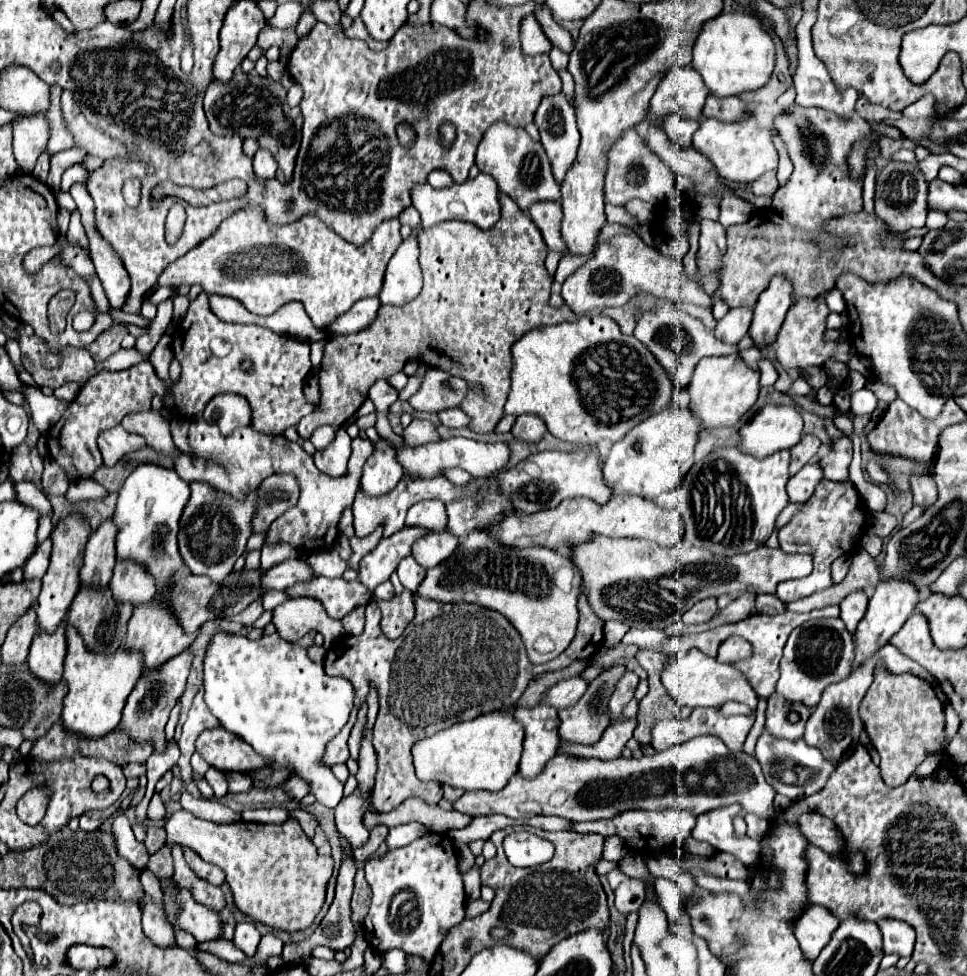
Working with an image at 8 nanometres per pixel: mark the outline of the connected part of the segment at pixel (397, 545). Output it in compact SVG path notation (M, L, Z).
M404 526L390 538L382 538L380 544L360 560L360 582L368 590L374 590L382 580L388 580L398 562L412 554L412 544L424 534L428 534L428 528Z

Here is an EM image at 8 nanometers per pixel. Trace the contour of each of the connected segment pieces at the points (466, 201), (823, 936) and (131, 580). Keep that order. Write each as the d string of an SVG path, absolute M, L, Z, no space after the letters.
M478 174L476 178L468 178L464 182L454 182L448 188L432 188L430 184L418 184L416 188L412 188L412 204L420 212L424 228L430 228L444 220L464 220L480 228L492 228L494 222L500 218L498 184L488 174Z
M808 904L804 912L800 912L796 920L792 920L792 930L806 960L816 960L816 956L828 944L828 938L832 936L838 924L840 920L828 908L818 904Z
M118 562L114 576L110 580L110 592L118 602L130 602L134 608L138 604L150 602L156 594L154 578L134 562Z

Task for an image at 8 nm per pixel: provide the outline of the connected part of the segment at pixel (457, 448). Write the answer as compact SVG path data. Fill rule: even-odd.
M448 438L438 440L422 446L404 446L396 448L396 460L404 468L404 472L412 478L436 478L442 476L448 468L464 468L470 476L488 476L500 468L504 468L510 460L510 448L508 442L478 442L472 438Z

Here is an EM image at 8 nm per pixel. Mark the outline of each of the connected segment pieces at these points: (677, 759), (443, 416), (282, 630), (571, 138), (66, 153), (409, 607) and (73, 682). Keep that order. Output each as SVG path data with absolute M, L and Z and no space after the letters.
M698 736L698 738L692 738L684 744L678 744L674 748L668 748L664 752L658 752L652 748L652 746L642 746L642 752L644 754L654 754L654 756L642 756L640 760L636 758L614 758L614 760L598 760L598 758L574 758L574 756L568 756L568 754L556 754L552 760L548 760L546 768L534 778L534 780L526 780L526 778L520 778L520 776L512 776L512 780L500 790L500 792L464 792L464 796L460 800L454 802L454 810L458 812L464 812L464 814L470 814L470 816L488 816L488 814L504 814L504 816L510 816L510 818L532 818L532 816L538 816L538 814L554 814L554 816L562 816L562 818L568 818L568 820L574 820L574 822L584 822L584 820L600 820L600 818L612 818L616 814L622 814L626 810L664 810L664 808L682 808L682 810L688 810L692 814L702 814L702 812L708 812L708 810L714 810L714 808L720 808L720 806L730 806L730 804L742 804L746 812L752 812L760 818L770 818L772 812L774 812L774 796L776 792L772 790L772 786L766 782L764 774L762 774L762 768L760 768L760 762L754 758L754 756L748 756L744 750L740 752L732 752L720 738L716 736Z
M450 408L450 410L442 410L438 414L440 422L450 426L450 428L460 428L460 422L468 422L468 414L460 408Z
M308 596L288 598L280 606L276 606L272 622L276 624L278 634L288 642L294 642L304 634L308 634L310 630L316 630L324 636L326 648L328 648L334 644L336 638L344 634L342 622L332 620L324 612L324 606L320 606L320 600L308 598Z
M558 92L556 96L546 96L540 102L534 124L540 130L540 140L550 158L554 178L562 182L566 170L576 158L576 150L580 144L574 108L564 92Z
M68 148L68 150L62 150L62 152L56 152L52 154L52 160L50 160L50 174L48 174L48 180L46 184L54 190L54 192L60 192L60 176L66 168L78 164L82 158L84 158L86 150L84 148Z
M408 590L394 596L390 602L382 602L376 598L372 598L372 602L376 602L378 608L382 610L382 632L386 636L398 638L402 630L414 620L414 614L416 614L414 594Z
M66 626L66 658L64 658L64 680L68 684L68 694L64 696L62 724L68 732L84 738L100 738L112 732L122 716L128 694L136 686L142 672L142 658L138 652L118 650L110 656L94 656L86 650L76 628Z

